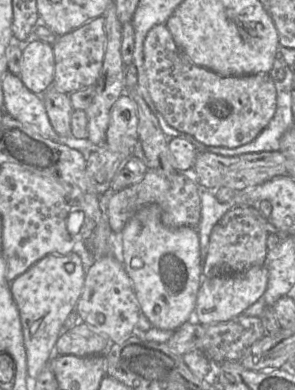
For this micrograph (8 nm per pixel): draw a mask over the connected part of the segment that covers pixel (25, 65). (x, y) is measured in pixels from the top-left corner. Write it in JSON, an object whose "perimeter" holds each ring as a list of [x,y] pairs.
{"perimeter":[[[35,37],[22,44],[19,77],[27,89],[40,95],[54,81],[54,53],[52,45]]]}

